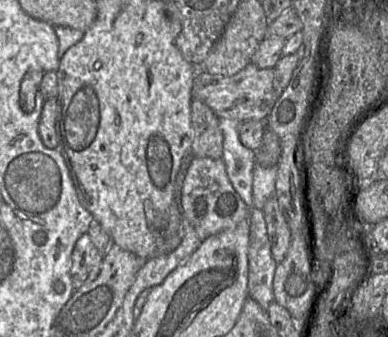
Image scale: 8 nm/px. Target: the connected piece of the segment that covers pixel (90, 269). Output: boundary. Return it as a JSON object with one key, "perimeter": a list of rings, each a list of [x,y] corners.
{"perimeter":[[[83,234],[72,251],[70,275],[75,290],[94,281],[100,273],[103,255],[94,246],[89,235]]]}

